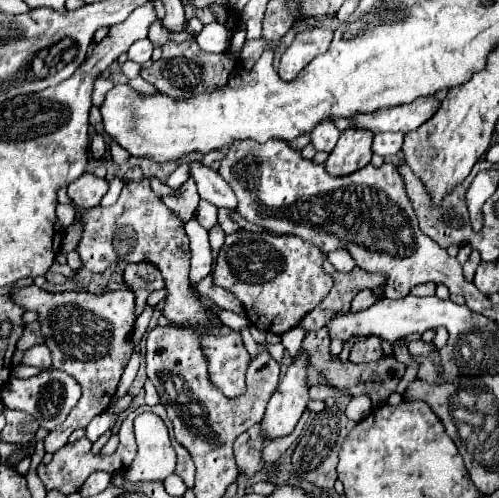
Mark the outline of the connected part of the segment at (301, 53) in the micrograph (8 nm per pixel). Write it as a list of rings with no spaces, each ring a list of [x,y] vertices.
[[[312,28],[312,30],[300,32],[282,54],[282,60],[278,66],[280,78],[286,82],[294,80],[302,68],[306,68],[316,56],[328,50],[332,36],[334,36],[332,28]]]

